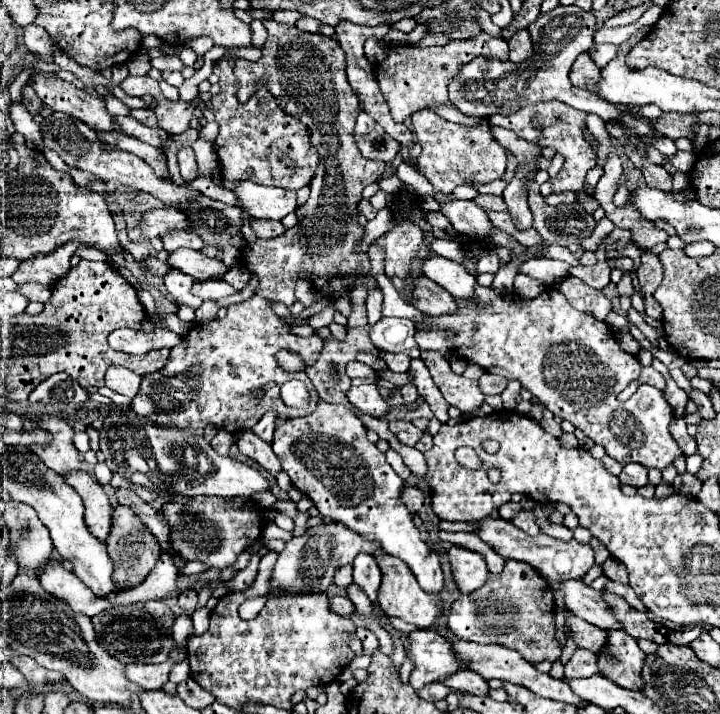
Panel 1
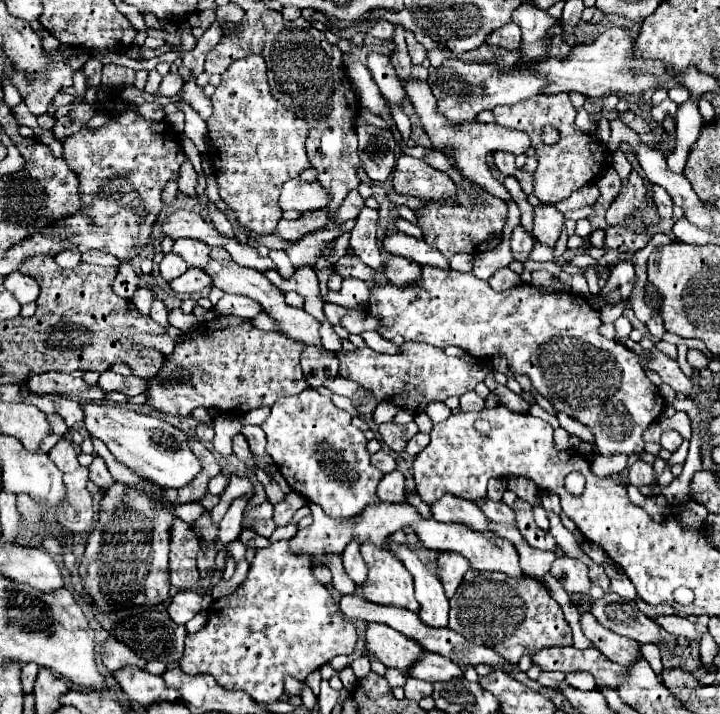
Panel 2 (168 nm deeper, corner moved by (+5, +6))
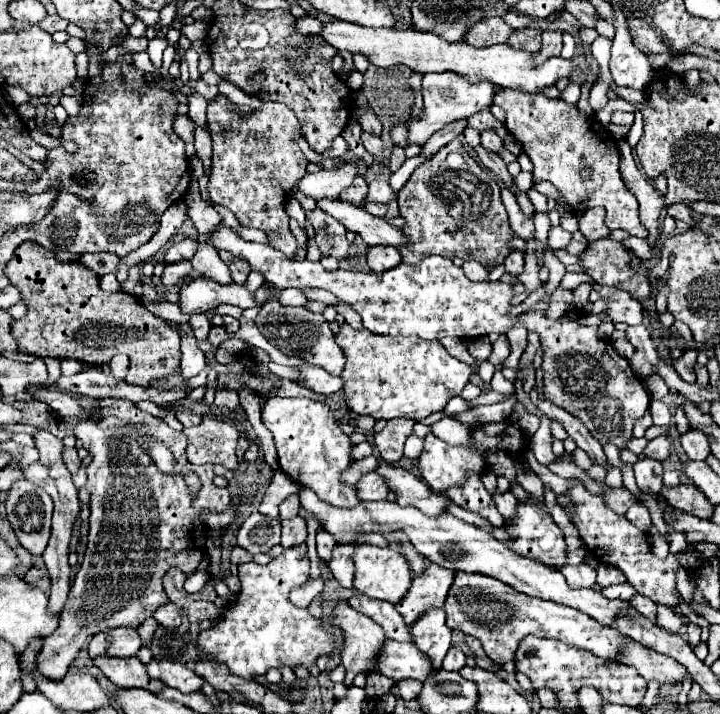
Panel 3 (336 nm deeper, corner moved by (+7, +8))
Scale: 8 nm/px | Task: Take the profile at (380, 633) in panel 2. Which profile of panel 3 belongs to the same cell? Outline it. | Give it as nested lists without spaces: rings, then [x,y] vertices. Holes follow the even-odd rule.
[[[338,601],[326,621],[342,631],[342,665],[346,669],[344,684],[349,687],[358,673],[372,671],[376,667],[376,651],[382,647],[386,635],[380,631],[380,625],[360,615],[348,605],[348,601]]]

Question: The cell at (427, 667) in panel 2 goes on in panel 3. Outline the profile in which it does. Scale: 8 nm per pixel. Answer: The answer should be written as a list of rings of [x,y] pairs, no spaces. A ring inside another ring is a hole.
[[[386,639],[376,657],[376,671],[400,681],[400,679],[416,679],[424,681],[432,675],[432,663],[418,651],[414,643],[398,643]]]

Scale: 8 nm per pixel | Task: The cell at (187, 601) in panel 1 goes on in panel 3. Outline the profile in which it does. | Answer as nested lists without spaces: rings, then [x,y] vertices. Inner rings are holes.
[[[168,603],[168,605],[164,605],[164,607],[158,607],[158,609],[154,611],[154,619],[156,619],[162,627],[168,627],[168,629],[180,627],[180,621],[182,621],[178,607],[172,605],[172,603]]]

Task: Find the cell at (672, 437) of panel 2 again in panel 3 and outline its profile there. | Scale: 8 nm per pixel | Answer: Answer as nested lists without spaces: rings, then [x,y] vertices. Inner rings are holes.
[[[662,435],[662,437],[656,437],[656,439],[648,441],[648,445],[646,445],[646,449],[644,449],[644,455],[646,455],[648,459],[664,461],[664,459],[668,457],[668,453],[670,453],[670,447],[672,447],[670,439],[668,439],[666,435]]]

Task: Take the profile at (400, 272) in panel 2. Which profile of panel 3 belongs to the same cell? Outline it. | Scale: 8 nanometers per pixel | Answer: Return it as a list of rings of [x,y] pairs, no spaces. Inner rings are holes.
[[[376,245],[376,247],[368,247],[366,249],[366,261],[368,261],[368,265],[370,265],[372,271],[382,273],[382,271],[388,271],[388,269],[396,267],[402,259],[400,259],[396,247]]]

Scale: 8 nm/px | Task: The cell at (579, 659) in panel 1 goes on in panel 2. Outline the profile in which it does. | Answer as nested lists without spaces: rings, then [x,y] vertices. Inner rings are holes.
[[[588,671],[566,673],[566,683],[568,683],[568,685],[574,685],[574,687],[578,687],[578,689],[584,689],[584,691],[590,691],[590,689],[596,687],[594,677],[592,677],[592,673],[588,673]]]

